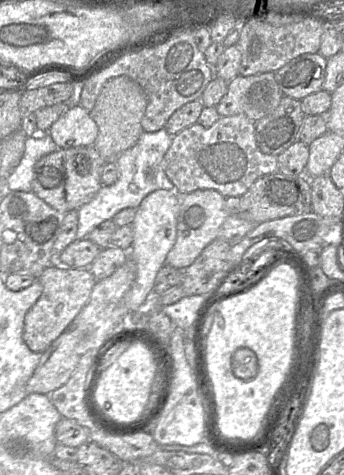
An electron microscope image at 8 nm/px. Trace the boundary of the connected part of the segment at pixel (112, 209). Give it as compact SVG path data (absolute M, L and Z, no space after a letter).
M165 128L156 132L143 132L135 145L116 158L119 178L109 186L102 186L95 197L78 209L78 230L76 239L84 239L97 226L113 217L123 209L138 208L143 199L158 189L176 190L162 168L162 161L173 140Z

